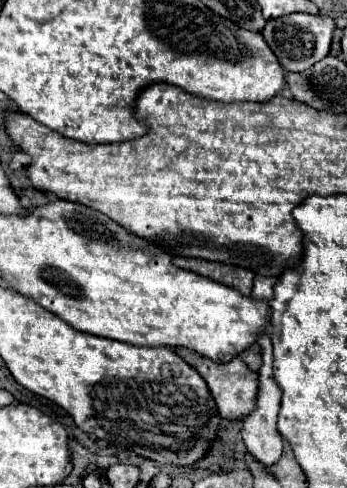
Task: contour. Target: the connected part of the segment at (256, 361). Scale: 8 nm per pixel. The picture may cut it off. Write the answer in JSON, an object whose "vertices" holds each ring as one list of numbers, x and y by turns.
{"vertices":[[252,345,250,349,246,349,244,353,240,353,240,357,246,361,246,365,252,371,258,371,260,365,262,365,262,353,260,353,260,347,258,345]]}

